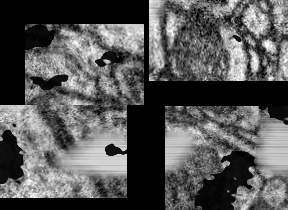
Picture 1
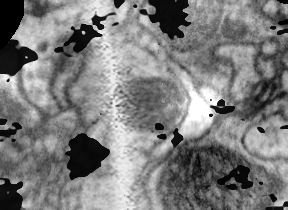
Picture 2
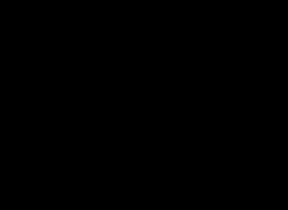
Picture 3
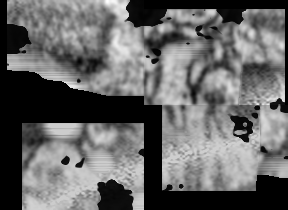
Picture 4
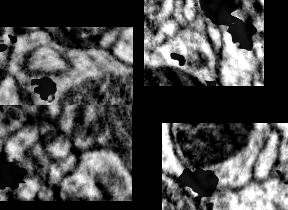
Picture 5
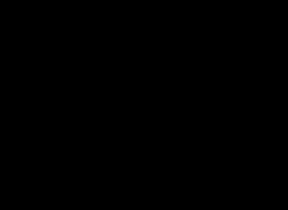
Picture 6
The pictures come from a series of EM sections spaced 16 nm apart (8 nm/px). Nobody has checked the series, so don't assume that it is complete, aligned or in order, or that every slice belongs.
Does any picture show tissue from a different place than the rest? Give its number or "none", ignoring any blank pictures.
1

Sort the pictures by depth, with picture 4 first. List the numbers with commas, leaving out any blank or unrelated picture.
4, 5, 2

